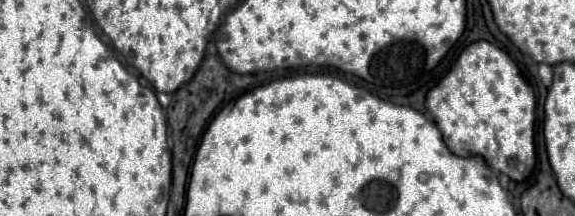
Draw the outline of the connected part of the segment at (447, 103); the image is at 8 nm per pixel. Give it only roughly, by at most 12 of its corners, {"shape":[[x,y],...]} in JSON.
{"shape":[[468,44],[426,94],[456,156],[516,182],[536,164],[534,92]]}

